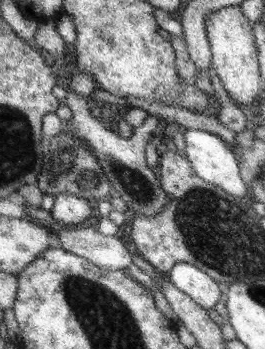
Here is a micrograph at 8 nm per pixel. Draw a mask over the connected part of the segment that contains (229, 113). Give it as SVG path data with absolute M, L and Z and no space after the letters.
M212 65L207 69L207 73L211 79L214 90L213 95L217 96L221 101L221 109L217 119L225 128L229 128L236 134L242 133L246 129L247 124L245 113L238 106L235 106L234 100L225 91L223 82L217 77Z

